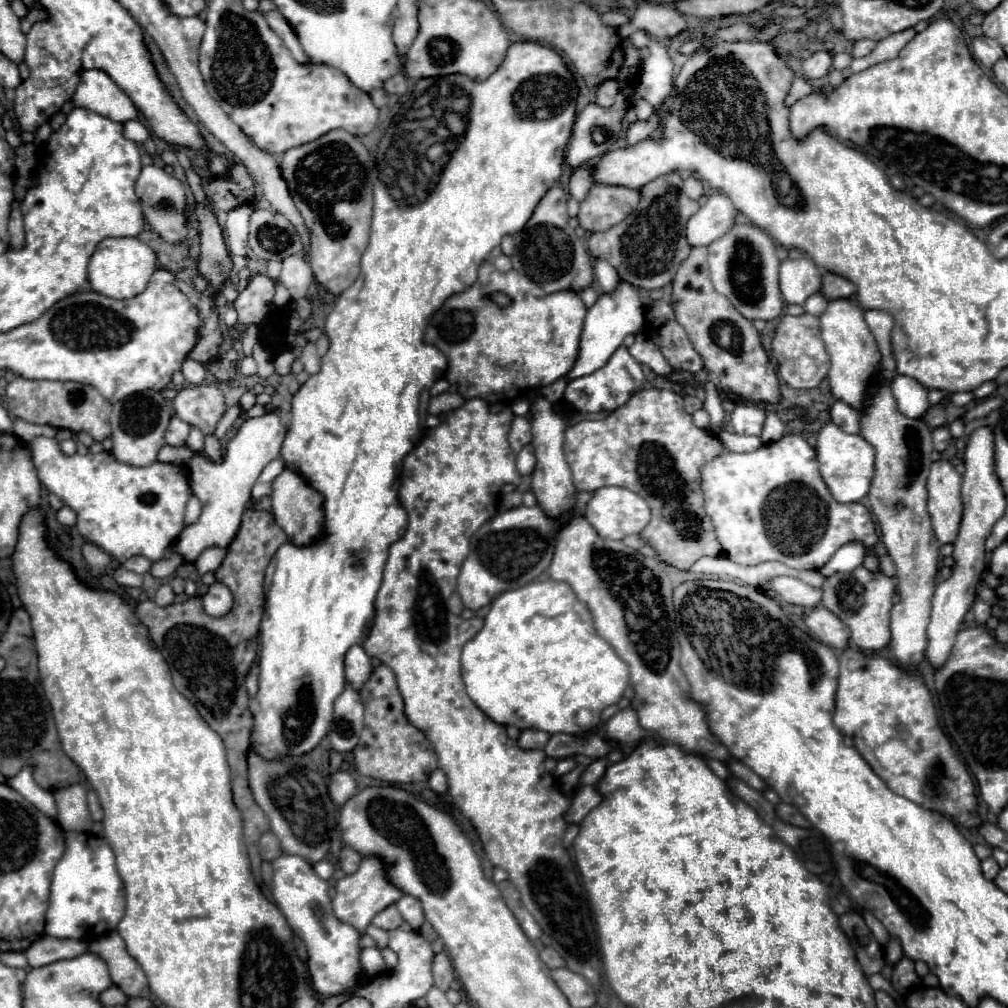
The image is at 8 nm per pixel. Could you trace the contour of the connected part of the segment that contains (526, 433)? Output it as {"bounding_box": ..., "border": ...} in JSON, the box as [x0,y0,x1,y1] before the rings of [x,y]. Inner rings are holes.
{"bounding_box":[510,416,532,452],"border":[[[516,416],[512,420],[512,428],[510,428],[510,446],[514,452],[520,452],[522,446],[530,444],[532,434],[530,434],[530,420],[526,416]]]}

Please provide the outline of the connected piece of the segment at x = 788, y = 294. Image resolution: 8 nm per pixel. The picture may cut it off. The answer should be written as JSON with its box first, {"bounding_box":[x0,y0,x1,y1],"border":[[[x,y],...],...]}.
{"bounding_box":[780,258,822,304],"border":[[[810,258],[780,262],[780,292],[788,304],[804,304],[808,296],[820,290],[822,278]]]}

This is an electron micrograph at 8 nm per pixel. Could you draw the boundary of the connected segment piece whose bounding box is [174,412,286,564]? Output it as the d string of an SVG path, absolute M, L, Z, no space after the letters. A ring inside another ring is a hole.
M266 412L260 418L248 418L236 436L228 442L222 462L212 462L202 454L194 454L188 470L190 470L190 486L192 492L200 498L202 514L196 524L190 524L182 530L174 544L174 552L186 562L194 564L198 556L212 546L228 548L238 526L242 522L242 514L246 510L246 502L250 500L250 488L256 482L258 474L266 464L280 456L280 448L286 436L286 426L278 418L276 412Z

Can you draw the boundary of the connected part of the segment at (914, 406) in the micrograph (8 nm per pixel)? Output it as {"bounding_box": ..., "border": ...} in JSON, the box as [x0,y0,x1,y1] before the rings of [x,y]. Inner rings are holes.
{"bounding_box":[892,374,930,418],"border":[[[898,374],[892,382],[892,390],[894,390],[898,410],[902,414],[906,414],[908,418],[924,418],[924,414],[930,408],[928,388],[918,384],[914,378]]]}

